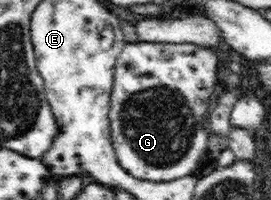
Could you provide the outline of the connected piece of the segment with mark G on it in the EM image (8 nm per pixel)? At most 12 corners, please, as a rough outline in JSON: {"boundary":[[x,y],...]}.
{"boundary":[[138,41],[116,59],[110,141],[147,182],[209,156],[216,52]]}

